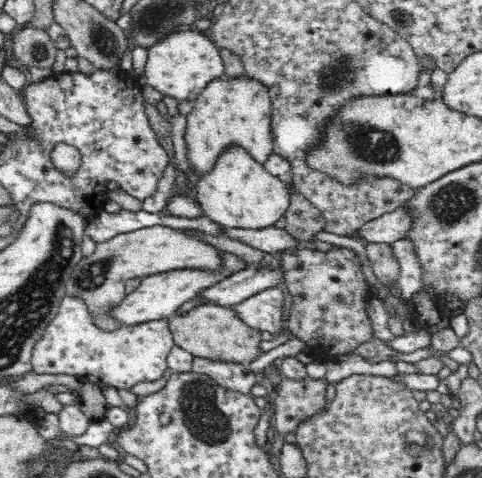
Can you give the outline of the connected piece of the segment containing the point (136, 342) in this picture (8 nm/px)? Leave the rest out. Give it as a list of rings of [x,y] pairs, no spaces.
[[[67,296],[62,302],[57,317],[44,331],[43,337],[35,344],[31,356],[33,370],[38,374],[71,374],[101,388],[115,386],[120,390],[130,390],[141,382],[157,381],[170,371],[167,356],[175,344],[168,319],[145,322],[136,326],[122,325],[114,330],[104,330],[94,324],[93,316],[84,299]]]

